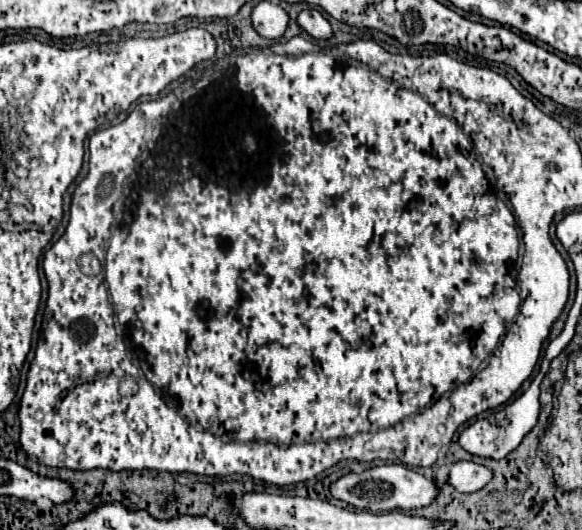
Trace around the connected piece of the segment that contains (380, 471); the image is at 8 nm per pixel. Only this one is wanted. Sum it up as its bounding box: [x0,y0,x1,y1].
[329,464,437,512]

